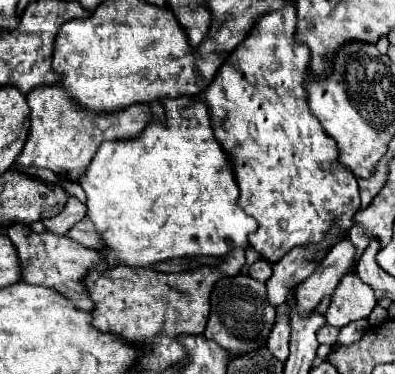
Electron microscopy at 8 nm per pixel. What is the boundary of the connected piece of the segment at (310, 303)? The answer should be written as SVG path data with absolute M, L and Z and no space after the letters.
M342 239L320 261L316 271L296 287L294 301L296 301L296 309L300 315L310 315L324 297L332 295L332 291L336 289L340 279L352 267L354 253L356 253L356 249L352 245L352 241Z

